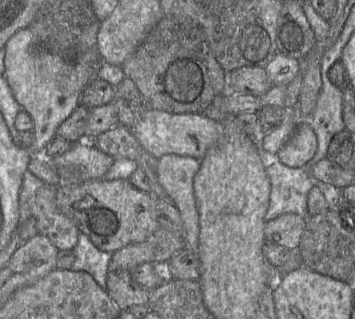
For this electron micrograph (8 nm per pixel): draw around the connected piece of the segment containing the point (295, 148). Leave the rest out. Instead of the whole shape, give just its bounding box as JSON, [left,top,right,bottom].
[275,121,317,168]

